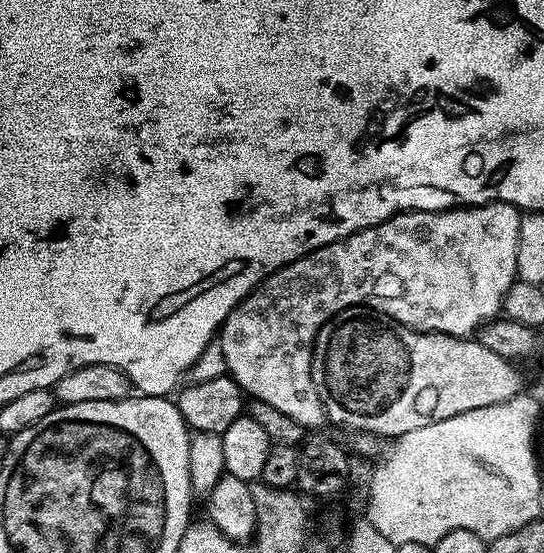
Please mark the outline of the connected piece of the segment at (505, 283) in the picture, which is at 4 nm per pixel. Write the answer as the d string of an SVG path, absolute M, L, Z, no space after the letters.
M496 201L484 203L478 207L455 207L452 211L401 211L379 225L351 233L346 239L340 239L331 245L315 249L311 254L303 256L302 259L285 264L275 274L267 276L242 303L238 303L237 308L227 316L224 325L221 326L219 342L223 349L226 372L239 384L242 392L250 400L271 405L271 409L275 409L278 415L291 417L291 421L295 421L303 429L309 429L309 427L321 429L321 426L326 426L327 420L313 380L313 343L317 339L321 326L327 320L335 318L340 311L346 311L348 307L360 307L372 309L374 312L394 319L395 322L402 323L404 327L411 327L415 331L456 337L472 336L482 325L492 323L502 314L505 295L513 288L513 284L518 282L517 254L519 253L522 216L522 212L518 208L512 207L510 203Z

